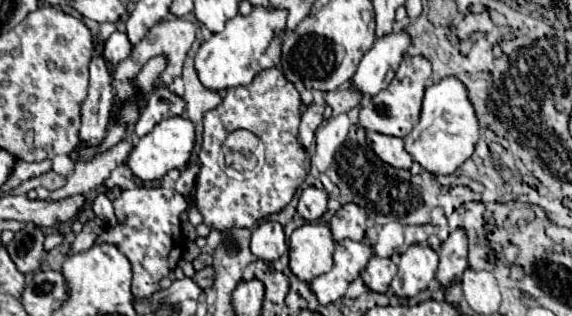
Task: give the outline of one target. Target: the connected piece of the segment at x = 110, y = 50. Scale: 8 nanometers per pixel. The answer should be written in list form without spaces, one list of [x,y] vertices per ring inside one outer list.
[[[116,31],[116,33],[112,33],[112,35],[108,37],[108,41],[106,41],[106,45],[104,45],[104,59],[106,59],[108,63],[116,65],[116,63],[128,59],[130,53],[132,53],[132,49],[134,49],[134,45],[130,43],[128,35]]]

